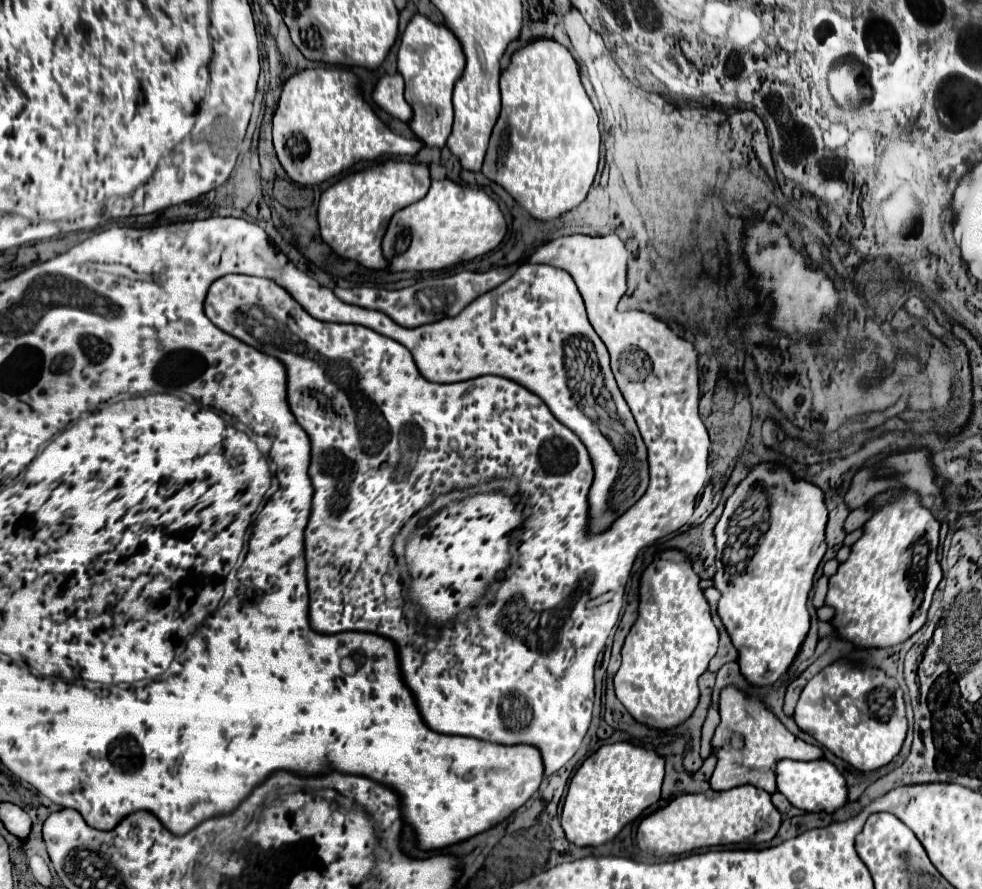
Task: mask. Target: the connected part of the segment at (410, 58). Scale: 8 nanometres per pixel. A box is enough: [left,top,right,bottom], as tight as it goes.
[398,13,466,147]

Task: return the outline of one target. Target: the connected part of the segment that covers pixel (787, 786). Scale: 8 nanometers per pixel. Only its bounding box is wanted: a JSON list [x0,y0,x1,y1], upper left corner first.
[776,759,846,813]

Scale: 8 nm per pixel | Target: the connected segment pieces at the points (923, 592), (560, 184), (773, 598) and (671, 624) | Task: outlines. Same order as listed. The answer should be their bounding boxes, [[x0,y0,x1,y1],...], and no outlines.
[[826,487,942,647],[482,37,598,219],[714,461,828,687],[614,549,718,729]]

